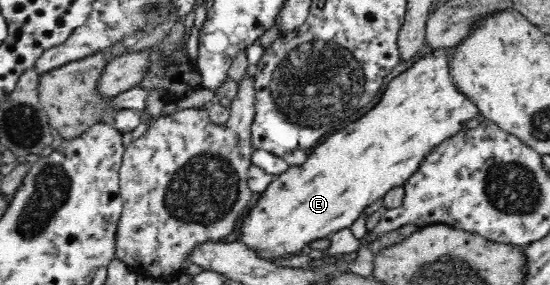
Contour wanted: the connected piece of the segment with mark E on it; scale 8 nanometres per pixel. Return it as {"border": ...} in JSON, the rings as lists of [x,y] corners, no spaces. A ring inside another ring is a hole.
{"border":[[[438,49],[438,52],[418,60],[412,68],[388,83],[384,96],[368,114],[347,124],[336,134],[328,135],[321,144],[314,146],[301,166],[289,166],[283,174],[276,175],[268,188],[260,193],[254,208],[248,210],[247,218],[242,222],[244,226],[234,241],[244,243],[256,253],[256,257],[270,263],[288,254],[296,256],[297,252],[307,251],[308,245],[315,240],[329,238],[336,231],[349,229],[366,206],[378,202],[388,190],[403,186],[436,146],[459,134],[464,122],[478,116],[478,107],[452,83],[446,67],[448,58],[450,49]]]}

